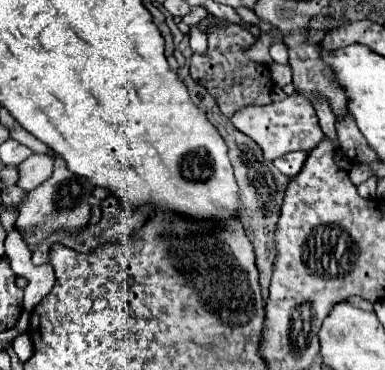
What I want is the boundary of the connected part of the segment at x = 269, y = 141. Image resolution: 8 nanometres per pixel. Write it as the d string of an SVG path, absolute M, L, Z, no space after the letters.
M292 94L280 102L270 102L266 106L246 106L232 116L232 124L240 132L250 136L262 148L264 158L270 162L288 152L296 152L296 150L310 152L324 138L314 106L310 106L310 102L298 94Z

